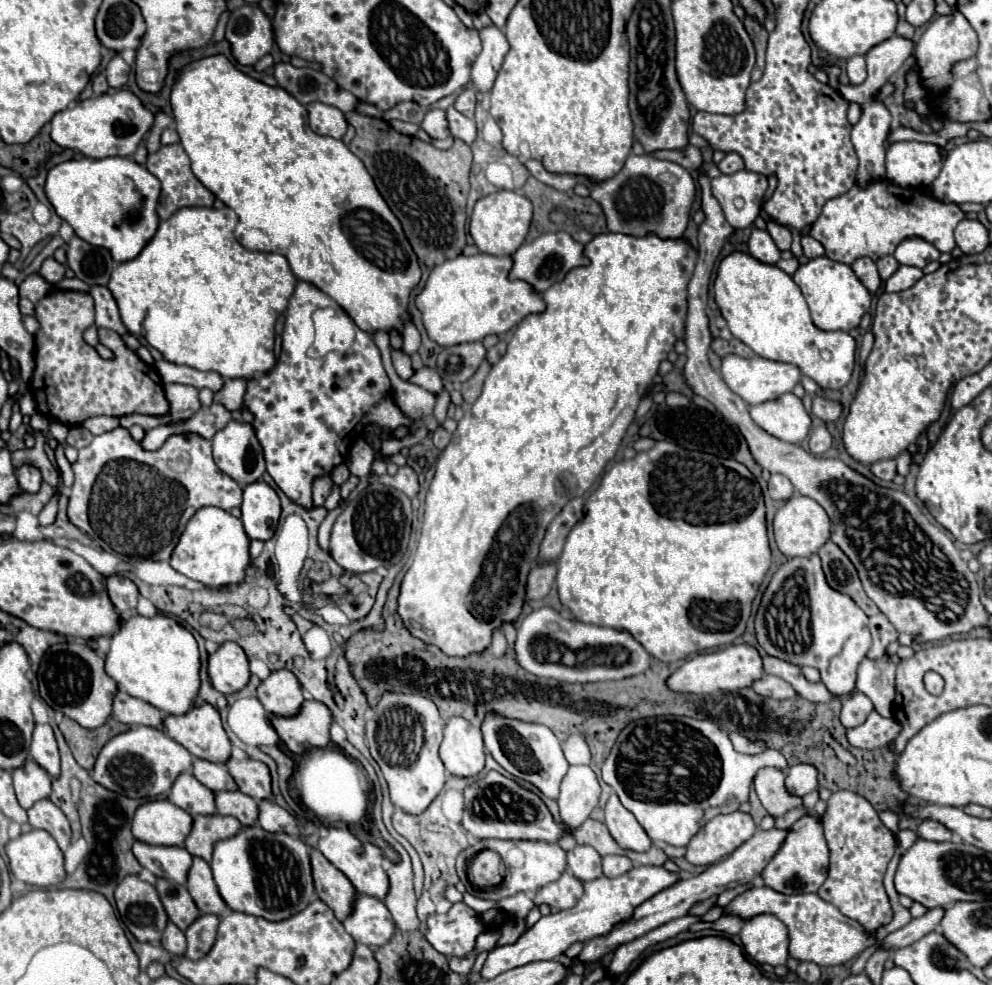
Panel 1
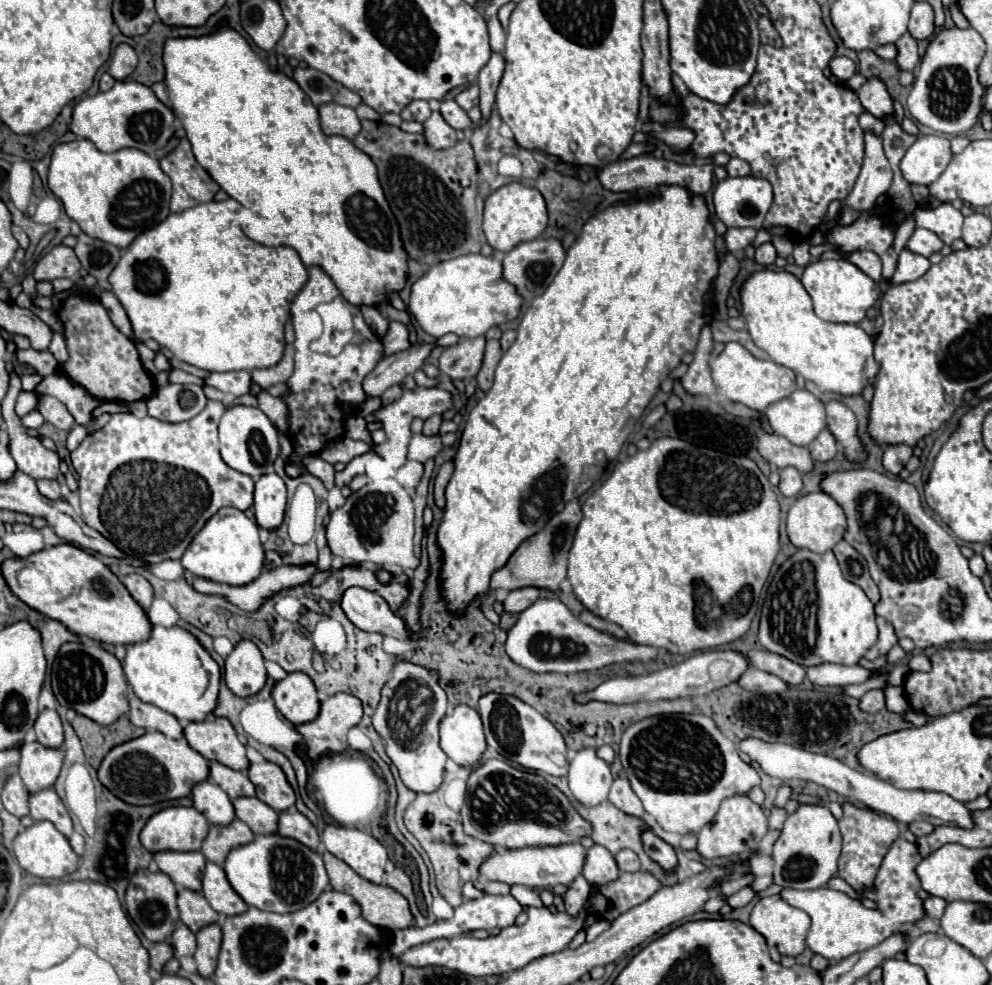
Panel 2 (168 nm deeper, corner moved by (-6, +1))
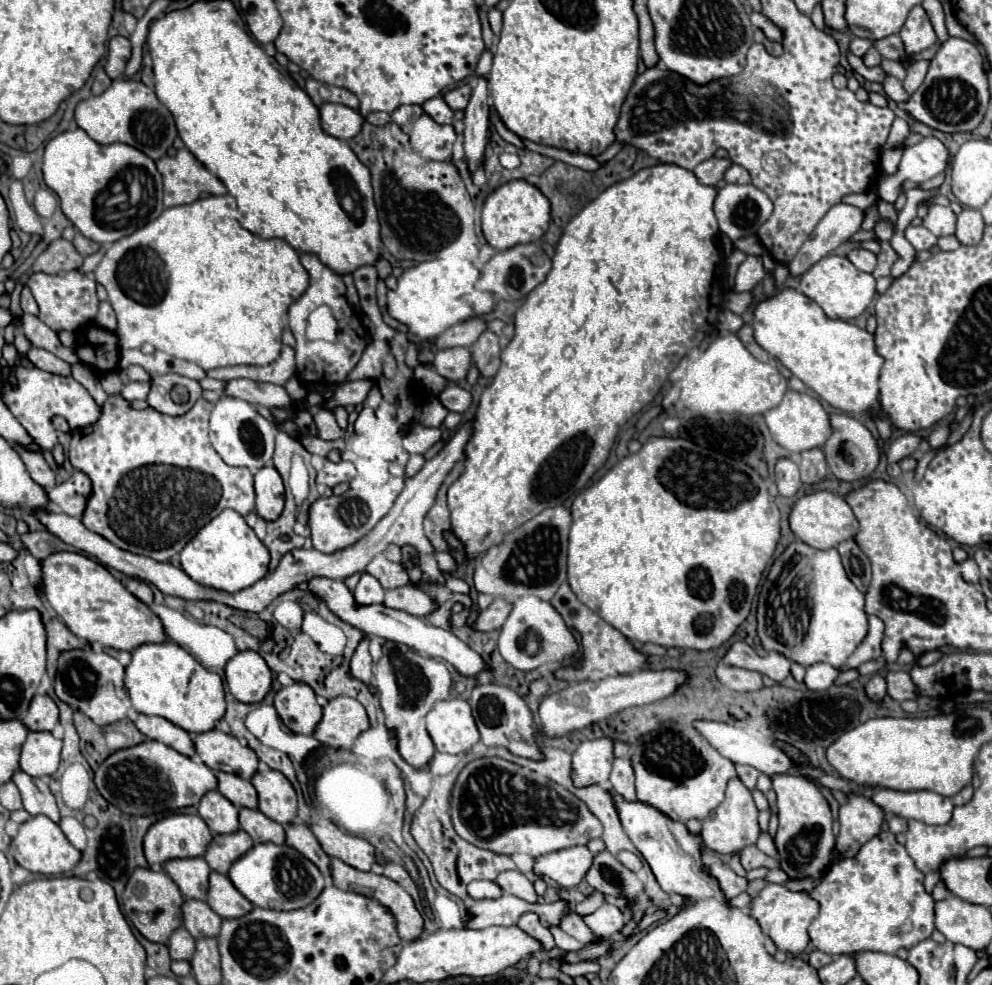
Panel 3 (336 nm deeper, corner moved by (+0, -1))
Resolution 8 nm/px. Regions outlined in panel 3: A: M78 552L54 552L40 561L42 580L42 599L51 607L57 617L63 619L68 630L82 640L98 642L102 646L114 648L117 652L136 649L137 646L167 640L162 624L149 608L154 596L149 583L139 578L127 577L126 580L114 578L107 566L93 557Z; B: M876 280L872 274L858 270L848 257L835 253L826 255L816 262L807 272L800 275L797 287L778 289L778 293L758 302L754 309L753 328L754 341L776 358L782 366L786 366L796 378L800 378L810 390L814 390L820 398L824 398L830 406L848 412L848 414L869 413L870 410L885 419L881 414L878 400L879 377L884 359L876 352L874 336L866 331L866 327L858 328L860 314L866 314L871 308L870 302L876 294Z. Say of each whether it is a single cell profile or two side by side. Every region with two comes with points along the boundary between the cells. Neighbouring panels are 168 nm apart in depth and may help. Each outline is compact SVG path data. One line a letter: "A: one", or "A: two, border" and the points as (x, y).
A: two, border (124, 581), (124, 586), (148, 605)
B: two, border (797, 286), (828, 317), (855, 322)

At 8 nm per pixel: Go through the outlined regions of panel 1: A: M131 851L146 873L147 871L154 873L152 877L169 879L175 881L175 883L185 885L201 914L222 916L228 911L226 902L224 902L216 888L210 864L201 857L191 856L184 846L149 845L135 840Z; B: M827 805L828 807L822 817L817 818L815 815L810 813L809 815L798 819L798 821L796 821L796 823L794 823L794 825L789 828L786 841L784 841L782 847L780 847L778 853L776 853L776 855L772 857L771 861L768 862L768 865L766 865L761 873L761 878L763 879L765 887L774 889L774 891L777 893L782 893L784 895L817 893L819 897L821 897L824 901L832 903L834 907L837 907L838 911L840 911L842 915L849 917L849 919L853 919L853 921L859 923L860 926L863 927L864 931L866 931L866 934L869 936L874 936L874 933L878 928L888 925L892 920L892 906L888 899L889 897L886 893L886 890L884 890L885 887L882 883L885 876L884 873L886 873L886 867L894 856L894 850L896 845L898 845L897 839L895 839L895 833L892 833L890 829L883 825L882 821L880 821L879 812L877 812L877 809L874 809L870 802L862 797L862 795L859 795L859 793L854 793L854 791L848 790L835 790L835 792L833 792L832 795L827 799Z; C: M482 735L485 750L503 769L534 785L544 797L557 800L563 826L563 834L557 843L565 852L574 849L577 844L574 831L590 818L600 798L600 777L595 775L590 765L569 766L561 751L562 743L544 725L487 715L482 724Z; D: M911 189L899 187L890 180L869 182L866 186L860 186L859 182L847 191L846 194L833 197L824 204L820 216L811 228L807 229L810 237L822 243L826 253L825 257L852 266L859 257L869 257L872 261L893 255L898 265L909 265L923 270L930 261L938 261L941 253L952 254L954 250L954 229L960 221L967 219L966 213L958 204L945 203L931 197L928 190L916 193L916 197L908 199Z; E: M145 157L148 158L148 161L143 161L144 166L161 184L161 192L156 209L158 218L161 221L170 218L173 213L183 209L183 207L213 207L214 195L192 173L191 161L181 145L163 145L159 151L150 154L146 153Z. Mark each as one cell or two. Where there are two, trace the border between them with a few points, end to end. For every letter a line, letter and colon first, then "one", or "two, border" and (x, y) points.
A: two, border (193, 856), (187, 870), (185, 884)
B: two, border (819, 818), (818, 820), (822, 825), (823, 837), (828, 850), (828, 872), (817, 892)
C: two, border (569, 766), (561, 780), (557, 799)
D: two, border (940, 253), (927, 240), (918, 236), (912, 236), (905, 239), (893, 251), (893, 254)
E: one

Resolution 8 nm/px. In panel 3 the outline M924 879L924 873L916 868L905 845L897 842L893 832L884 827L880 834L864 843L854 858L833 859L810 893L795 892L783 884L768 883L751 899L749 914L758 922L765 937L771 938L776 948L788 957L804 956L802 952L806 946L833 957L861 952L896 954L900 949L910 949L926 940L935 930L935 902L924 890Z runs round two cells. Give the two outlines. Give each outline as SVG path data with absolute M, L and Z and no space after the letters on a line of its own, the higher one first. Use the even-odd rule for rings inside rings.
M884 827L880 834L864 843L854 858L833 859L821 881L809 893L810 898L819 904L818 916L808 930L811 948L833 957L861 952L896 954L900 949L910 949L926 940L935 930L935 902L924 890L924 879L924 873L916 868L905 845L897 842L893 832Z
M768 883L761 892L751 899L749 914L758 922L765 937L771 938L776 948L788 957L804 956L804 948L810 948L808 930L819 913L819 904L809 893L788 890L783 884Z

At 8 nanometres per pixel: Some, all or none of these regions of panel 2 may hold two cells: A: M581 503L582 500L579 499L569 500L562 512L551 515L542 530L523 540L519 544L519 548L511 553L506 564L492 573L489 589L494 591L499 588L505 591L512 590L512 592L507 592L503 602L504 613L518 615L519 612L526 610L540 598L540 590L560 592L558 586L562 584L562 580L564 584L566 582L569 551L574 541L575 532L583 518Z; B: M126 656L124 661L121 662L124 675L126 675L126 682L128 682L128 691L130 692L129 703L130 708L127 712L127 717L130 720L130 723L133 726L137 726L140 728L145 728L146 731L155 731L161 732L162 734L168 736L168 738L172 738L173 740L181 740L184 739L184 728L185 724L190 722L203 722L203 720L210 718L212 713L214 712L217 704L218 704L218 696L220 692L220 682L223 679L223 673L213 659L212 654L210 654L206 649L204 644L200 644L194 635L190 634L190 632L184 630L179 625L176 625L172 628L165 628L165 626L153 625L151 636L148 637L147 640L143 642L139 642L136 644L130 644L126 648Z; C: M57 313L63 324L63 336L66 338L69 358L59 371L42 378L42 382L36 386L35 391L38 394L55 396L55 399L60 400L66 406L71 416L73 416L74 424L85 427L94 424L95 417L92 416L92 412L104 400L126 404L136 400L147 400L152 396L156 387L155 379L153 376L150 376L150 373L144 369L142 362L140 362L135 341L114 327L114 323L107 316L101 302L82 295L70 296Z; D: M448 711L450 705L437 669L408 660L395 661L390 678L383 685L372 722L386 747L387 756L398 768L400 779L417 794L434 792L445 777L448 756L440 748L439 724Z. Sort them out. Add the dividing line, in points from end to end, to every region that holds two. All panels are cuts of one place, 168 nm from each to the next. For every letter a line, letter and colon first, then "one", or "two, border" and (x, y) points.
A: two, border (540, 589), (533, 586), (525, 586), (512, 590)
B: two, border (130, 694), (132, 693), (143, 701), (157, 705), (177, 717), (184, 724)
C: two, border (60, 370), (69, 375), (89, 393), (102, 400)
D: one

